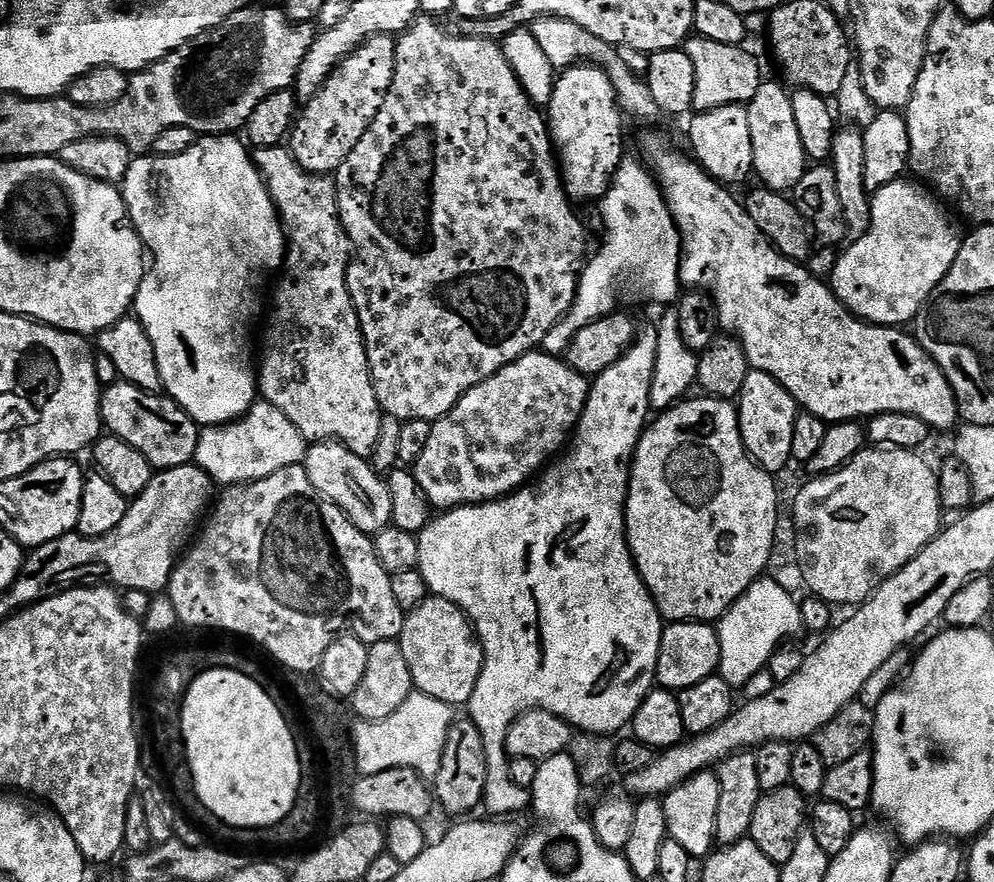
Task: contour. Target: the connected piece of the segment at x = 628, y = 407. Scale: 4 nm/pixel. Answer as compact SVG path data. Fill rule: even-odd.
M641 327L628 352L622 358L618 358L618 362L614 362L614 366L610 366L601 376L597 376L591 381L584 413L570 440L571 447L531 487L525 486L513 492L511 496L487 504L474 504L466 508L453 508L445 511L429 520L427 526L418 534L420 541L418 571L422 574L422 578L426 578L429 593L446 598L458 605L464 611L464 615L471 620L472 627L476 629L476 634L480 637L480 644L484 648L482 674L478 678L478 686L474 686L474 694L468 699L466 711L468 711L467 715L478 726L478 734L482 734L482 742L486 742L486 790L484 791L482 808L483 811L488 811L485 813L489 817L508 818L511 817L508 815L516 814L524 808L526 810L531 805L531 791L518 786L510 776L510 757L506 746L510 726L523 712L537 710L549 712L562 718L571 724L573 729L580 732L596 732L599 736L607 736L616 734L619 728L627 729L631 725L638 706L642 706L642 702L656 684L656 663L658 662L658 650L660 649L660 639L664 633L665 621L656 608L652 595L648 593L648 587L642 582L636 564L632 561L632 551L628 549L628 533L624 531L624 504L628 501L628 478L632 458L636 455L636 446L644 434L646 421L649 419L650 390L652 389L652 375L656 369L657 350L657 329L655 327Z

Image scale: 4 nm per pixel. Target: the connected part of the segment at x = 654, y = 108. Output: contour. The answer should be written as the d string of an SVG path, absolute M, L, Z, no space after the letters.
M544 17L535 20L530 25L530 30L534 34L538 46L542 47L542 52L546 54L547 60L552 64L553 69L563 70L579 62L589 60L596 67L602 68L610 82L614 85L616 101L620 111L629 119L640 118L646 126L654 126L659 119L663 119L663 112L650 92L647 81L639 74L630 70L630 66L623 61L619 49L615 45L603 42L596 38L594 34L583 30L582 27L575 25L566 19L554 19Z

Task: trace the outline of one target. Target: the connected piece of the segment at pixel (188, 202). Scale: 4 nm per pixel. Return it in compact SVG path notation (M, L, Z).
M232 134L223 136L201 135L190 150L186 150L177 156L158 156L155 154L140 154L133 159L126 178L122 181L124 205L128 208L128 219L132 221L132 227L140 235L150 263L147 265L144 277L140 283L140 289L136 295L134 316L142 322L146 334L150 334L150 342L154 342L154 354L158 358L158 370L164 383L163 391L171 396L181 408L185 408L201 426L215 426L218 424L231 424L239 420L252 409L258 400L258 364L252 361L252 323L260 316L260 303L265 303L266 296L260 291L264 288L268 276L264 272L279 273L284 265L286 255L286 237L284 223L280 221L280 211L272 196L268 193L268 187L264 184L264 177L256 169L256 161L249 145L243 139Z

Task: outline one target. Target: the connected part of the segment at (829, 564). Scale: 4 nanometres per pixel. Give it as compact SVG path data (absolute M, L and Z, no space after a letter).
M868 446L837 472L809 479L797 494L793 506L796 526L796 554L809 593L827 604L859 606L878 585L906 566L942 530L942 509L936 472L912 450Z

